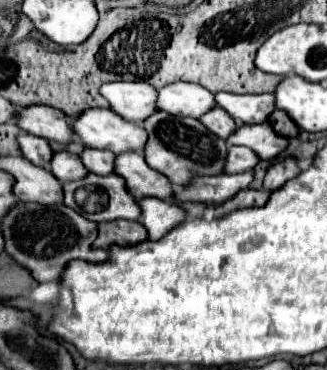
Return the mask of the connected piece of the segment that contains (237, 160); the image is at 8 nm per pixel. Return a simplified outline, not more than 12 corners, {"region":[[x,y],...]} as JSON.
{"region":[[232,145],[226,173],[252,171],[260,157]]}

